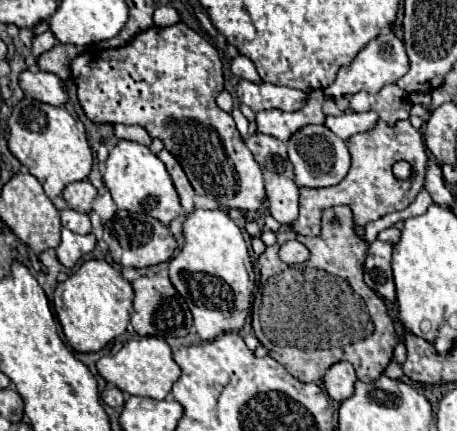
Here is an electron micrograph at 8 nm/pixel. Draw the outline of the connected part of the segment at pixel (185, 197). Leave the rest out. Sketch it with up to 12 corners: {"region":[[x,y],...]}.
{"region":[[166,149],[158,153],[164,161],[184,211],[194,209],[194,189],[180,163]]}

